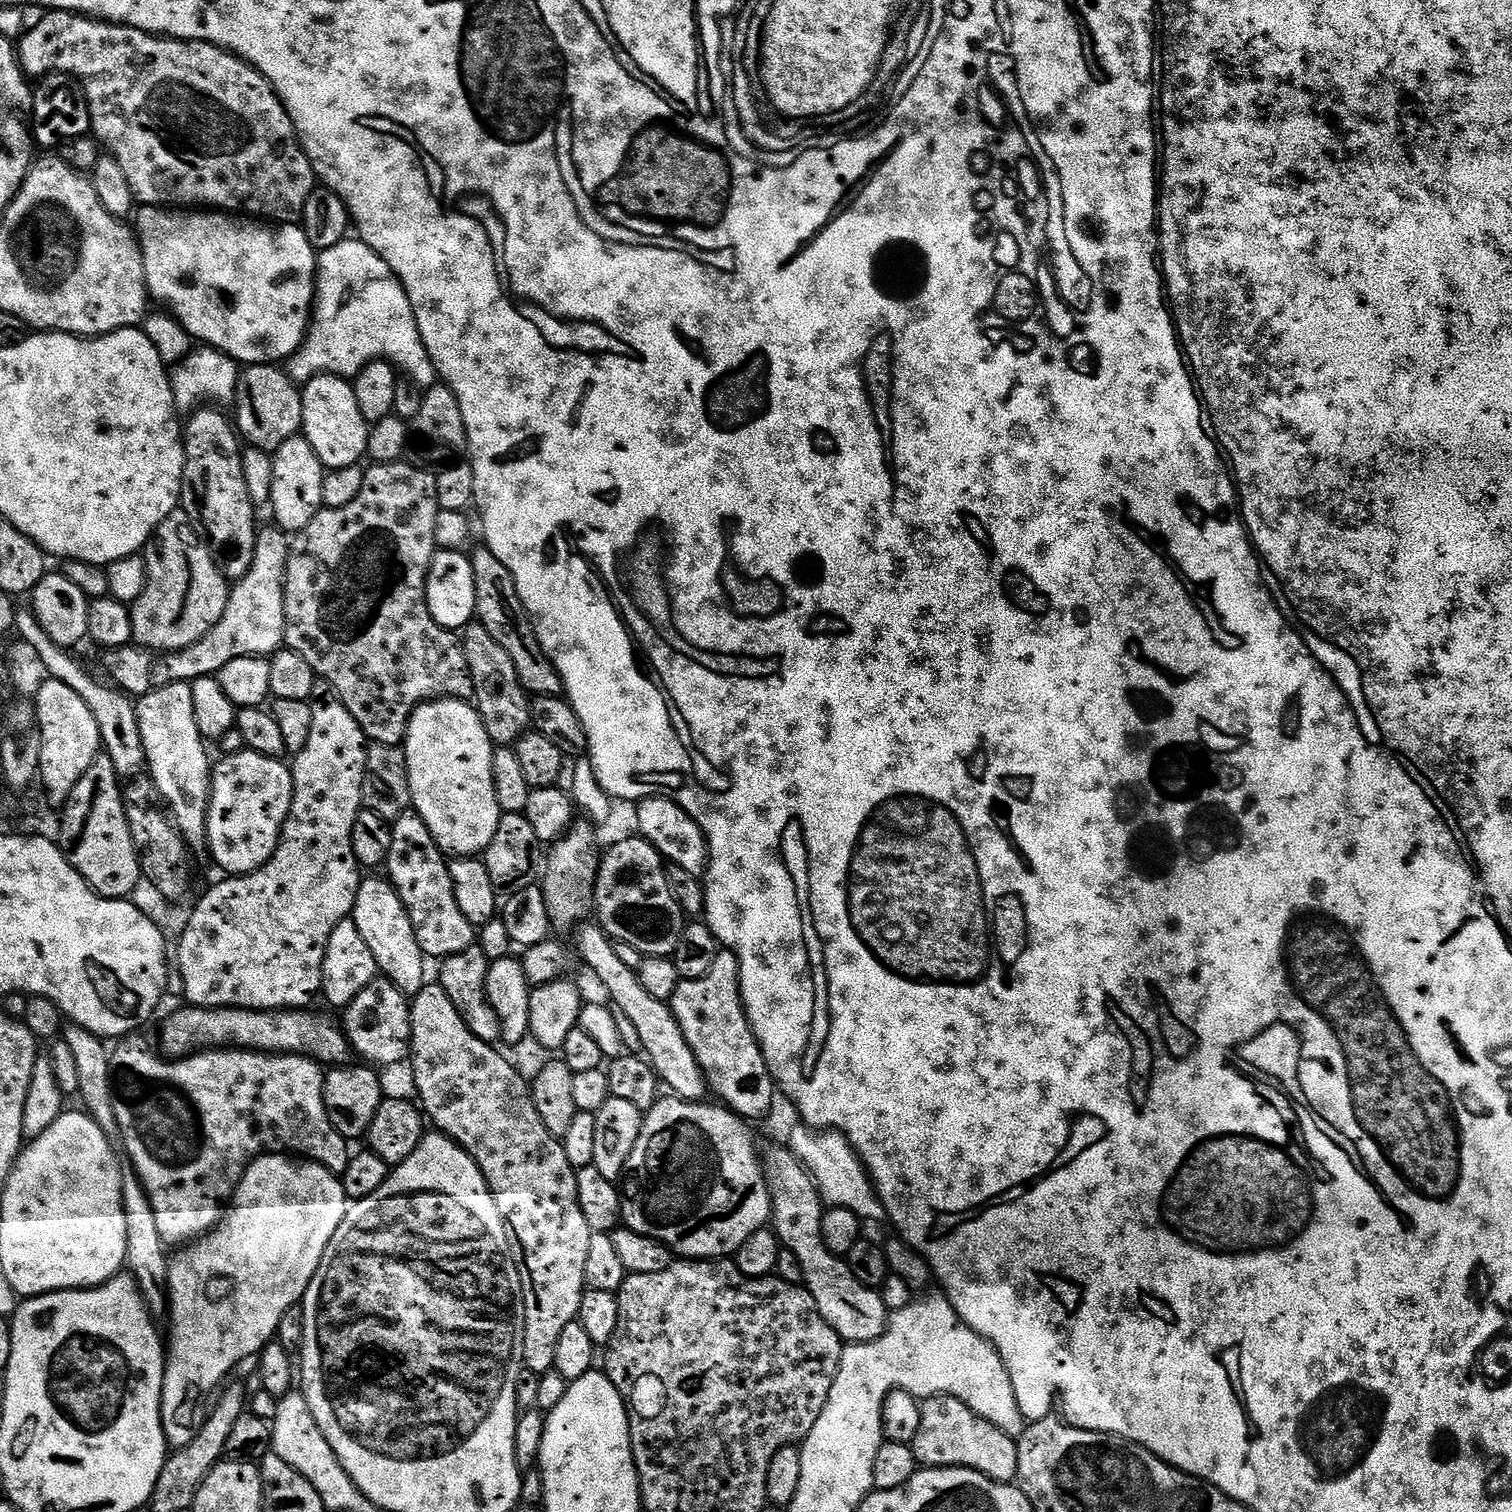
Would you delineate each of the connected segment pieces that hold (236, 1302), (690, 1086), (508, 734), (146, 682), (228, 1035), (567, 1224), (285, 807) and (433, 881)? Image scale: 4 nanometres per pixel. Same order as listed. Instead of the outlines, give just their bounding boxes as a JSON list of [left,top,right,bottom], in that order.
[[160,1154,350,1426],[579,923,709,1102],[462,622,532,746],[103,527,289,698],[160,1006,352,1066],[410,982,594,1373],[206,750,294,877],[386,810,478,958]]

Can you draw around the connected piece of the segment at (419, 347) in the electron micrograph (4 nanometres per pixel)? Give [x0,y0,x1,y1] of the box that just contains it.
[286,238,437,390]

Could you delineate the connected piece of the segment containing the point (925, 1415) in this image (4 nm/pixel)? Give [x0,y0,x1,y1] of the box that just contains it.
[912,1396,1018,1481]

